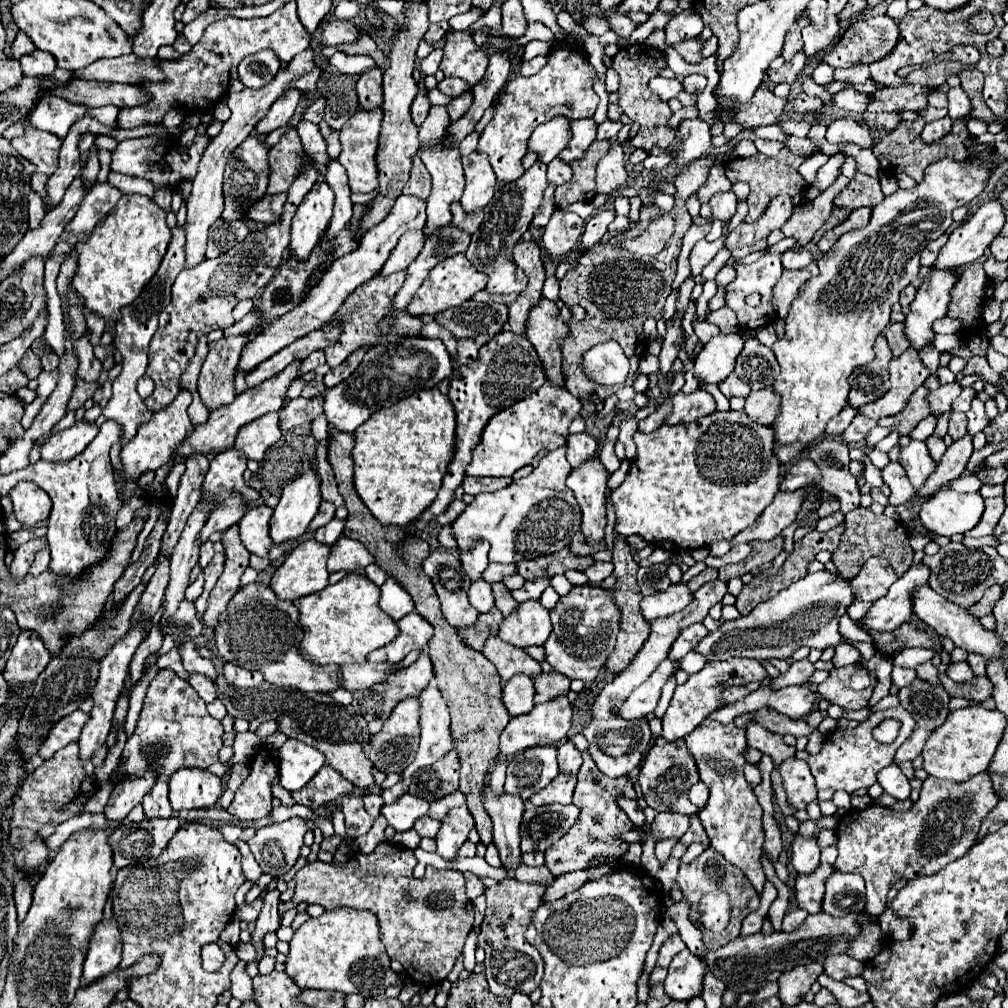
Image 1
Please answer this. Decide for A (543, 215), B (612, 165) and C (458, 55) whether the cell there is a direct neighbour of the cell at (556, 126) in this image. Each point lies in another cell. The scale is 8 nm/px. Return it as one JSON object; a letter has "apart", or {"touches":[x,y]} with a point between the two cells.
{"A":"apart","B":"apart","C":"apart"}

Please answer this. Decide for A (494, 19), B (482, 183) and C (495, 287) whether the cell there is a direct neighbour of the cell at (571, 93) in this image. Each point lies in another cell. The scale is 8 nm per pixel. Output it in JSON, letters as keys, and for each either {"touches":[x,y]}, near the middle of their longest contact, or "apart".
{"A":"apart","B":{"touches":[489,162]},"C":{"touches":[516,179]}}

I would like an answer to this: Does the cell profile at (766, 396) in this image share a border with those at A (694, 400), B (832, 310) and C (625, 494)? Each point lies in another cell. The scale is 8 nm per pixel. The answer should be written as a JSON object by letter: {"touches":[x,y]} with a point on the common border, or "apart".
{"A":"apart","B":{"touches":[779,404]},"C":{"touches":[755,421]}}

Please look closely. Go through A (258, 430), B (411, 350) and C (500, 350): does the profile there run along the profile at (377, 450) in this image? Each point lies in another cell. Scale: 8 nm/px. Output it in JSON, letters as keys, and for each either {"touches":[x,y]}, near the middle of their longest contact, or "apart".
{"A":"apart","B":{"touches":[392,405]},"C":{"touches":[448,460]}}

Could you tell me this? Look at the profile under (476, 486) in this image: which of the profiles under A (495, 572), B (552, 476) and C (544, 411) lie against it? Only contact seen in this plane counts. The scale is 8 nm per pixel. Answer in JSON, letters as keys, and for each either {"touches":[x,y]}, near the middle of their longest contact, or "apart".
{"A":"apart","B":{"touches":[495,490]},"C":{"touches":[488,476]}}

